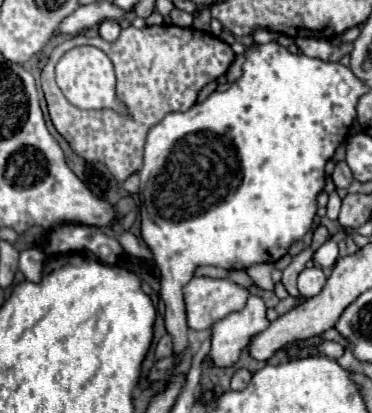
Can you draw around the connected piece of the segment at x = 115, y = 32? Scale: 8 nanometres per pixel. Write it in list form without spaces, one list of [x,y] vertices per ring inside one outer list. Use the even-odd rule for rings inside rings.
[[[104,20],[100,22],[100,36],[108,42],[114,42],[120,36],[120,24],[116,20]]]

